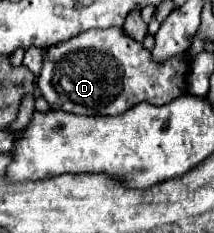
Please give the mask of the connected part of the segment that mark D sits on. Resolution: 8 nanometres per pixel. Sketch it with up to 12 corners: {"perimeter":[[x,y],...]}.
{"perimeter":[[121,28],[49,48],[51,108],[117,116],[187,92],[179,54],[155,64]]}

